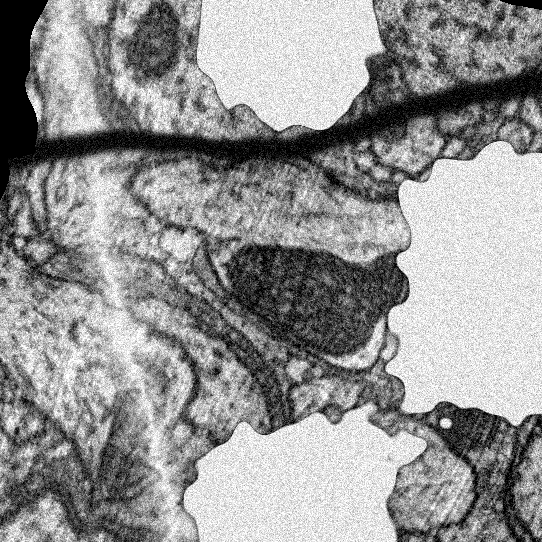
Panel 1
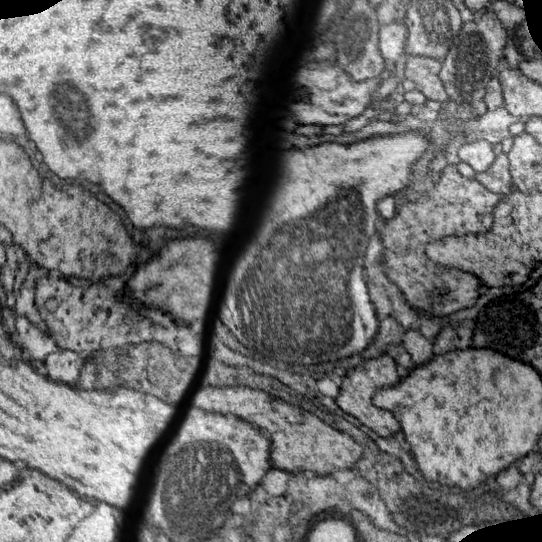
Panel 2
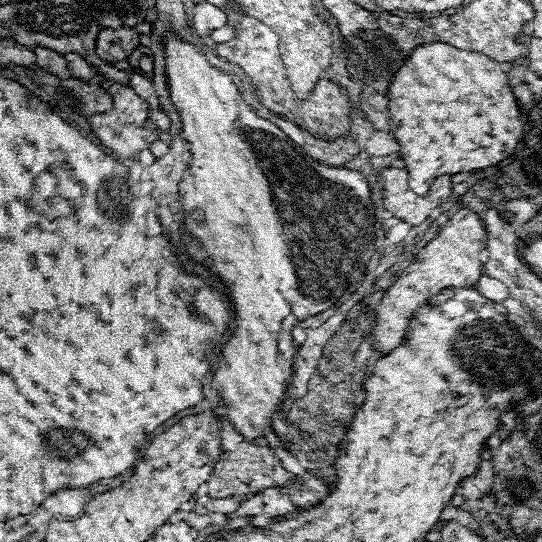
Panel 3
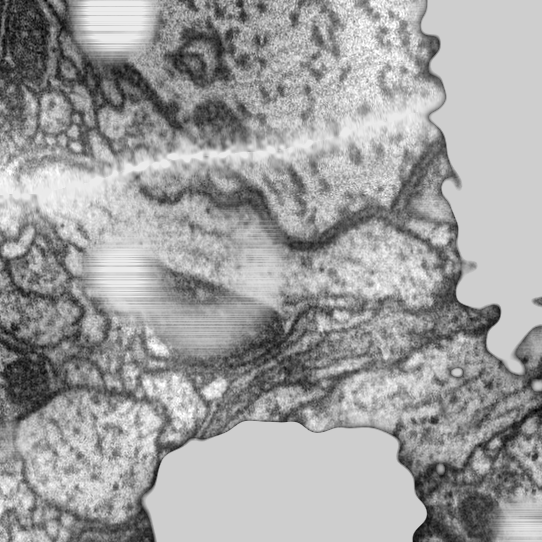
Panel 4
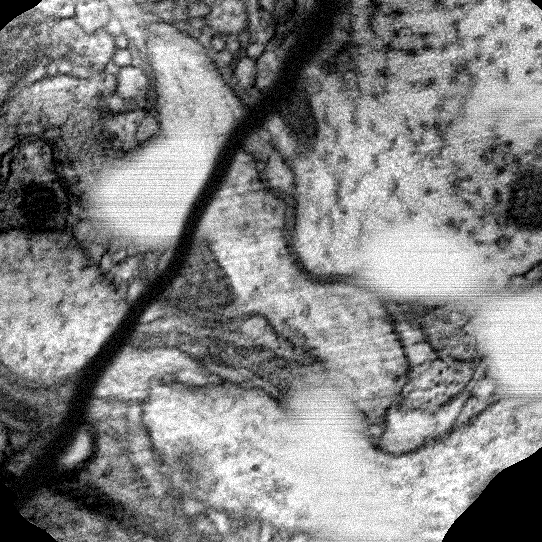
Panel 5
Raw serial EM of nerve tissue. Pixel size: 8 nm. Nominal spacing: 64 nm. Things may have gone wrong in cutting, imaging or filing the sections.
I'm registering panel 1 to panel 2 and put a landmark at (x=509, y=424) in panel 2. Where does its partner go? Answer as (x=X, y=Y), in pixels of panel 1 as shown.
(x=420, y=491)

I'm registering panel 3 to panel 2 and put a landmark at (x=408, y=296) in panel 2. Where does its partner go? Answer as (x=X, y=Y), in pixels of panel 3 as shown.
(x=341, y=136)

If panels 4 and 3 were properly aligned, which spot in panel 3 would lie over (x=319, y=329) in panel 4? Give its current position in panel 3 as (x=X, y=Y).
(x=316, y=334)

